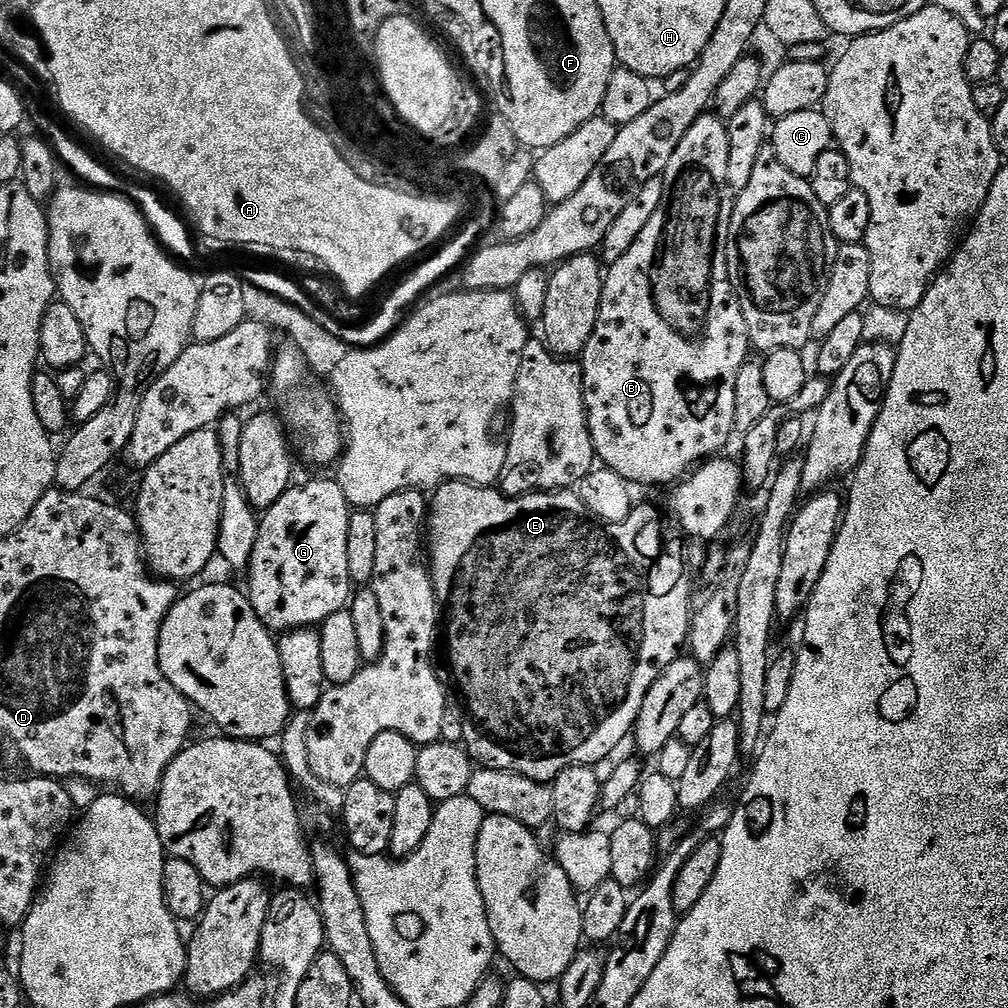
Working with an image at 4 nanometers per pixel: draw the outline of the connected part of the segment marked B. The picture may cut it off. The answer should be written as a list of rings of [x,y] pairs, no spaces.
[[[705,114],[690,126],[686,138],[678,142],[678,150],[674,150],[674,158],[670,158],[670,166],[666,166],[662,177],[664,197],[654,210],[654,218],[646,222],[642,234],[607,269],[602,290],[602,302],[598,310],[598,322],[594,326],[594,334],[590,334],[590,342],[586,342],[582,353],[584,369],[584,413],[588,416],[588,433],[592,439],[593,453],[605,468],[622,474],[633,485],[668,484],[675,485],[685,479],[697,466],[705,460],[715,457],[716,452],[731,436],[734,436],[734,382],[738,382],[738,372],[744,364],[749,363],[750,345],[748,343],[748,327],[742,314],[740,300],[732,287],[732,279],[728,273],[728,257],[723,251],[716,252],[716,231],[727,230],[732,224],[732,206],[734,193],[726,182],[726,162],[730,162],[730,142],[728,141],[728,125],[715,114]]]

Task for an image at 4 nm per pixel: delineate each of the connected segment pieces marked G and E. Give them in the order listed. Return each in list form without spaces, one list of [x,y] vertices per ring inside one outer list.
[[[335,478],[299,484],[288,488],[286,494],[282,494],[282,498],[263,513],[252,558],[246,567],[246,595],[252,601],[258,618],[273,634],[292,632],[295,628],[316,628],[330,618],[330,614],[345,611],[354,595],[350,558],[346,558],[348,527],[352,517],[346,494],[342,494],[342,486]]]
[[[450,480],[435,489],[434,495],[430,500],[430,515],[426,521],[426,536],[430,541],[430,571],[432,574],[432,585],[436,591],[436,597],[443,609],[442,616],[446,623],[443,625],[442,632],[448,635],[448,664],[452,667],[452,676],[456,679],[456,684],[460,687],[460,692],[464,695],[463,703],[466,705],[466,712],[469,717],[476,719],[476,724],[488,736],[472,736],[469,735],[466,740],[466,751],[477,765],[485,768],[493,768],[494,770],[506,770],[507,772],[517,772],[531,780],[541,782],[551,782],[555,780],[558,774],[562,774],[562,770],[566,770],[570,766],[578,766],[579,764],[587,764],[589,766],[599,765],[599,760],[604,760],[624,739],[629,739],[630,733],[635,729],[636,719],[642,710],[642,702],[646,698],[646,694],[650,690],[650,686],[654,686],[657,678],[664,675],[666,666],[678,659],[682,649],[685,647],[686,641],[690,636],[690,613],[693,611],[694,604],[688,601],[688,580],[684,577],[684,548],[672,536],[664,533],[664,520],[660,517],[660,512],[652,504],[637,503],[633,507],[630,518],[626,518],[617,524],[606,524],[597,522],[590,515],[588,508],[582,502],[579,494],[572,490],[557,490],[555,492],[530,492],[527,496],[505,496],[503,492],[492,486],[481,486],[471,482],[462,480]]]

